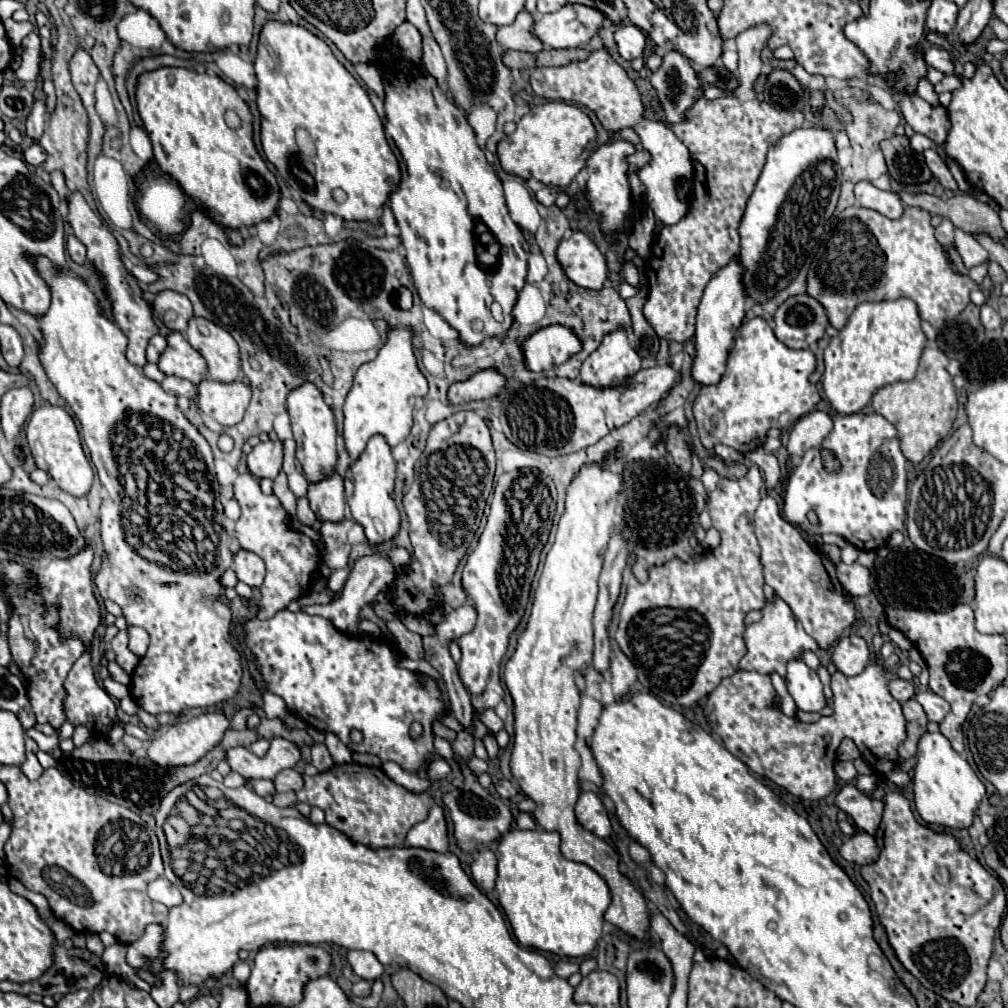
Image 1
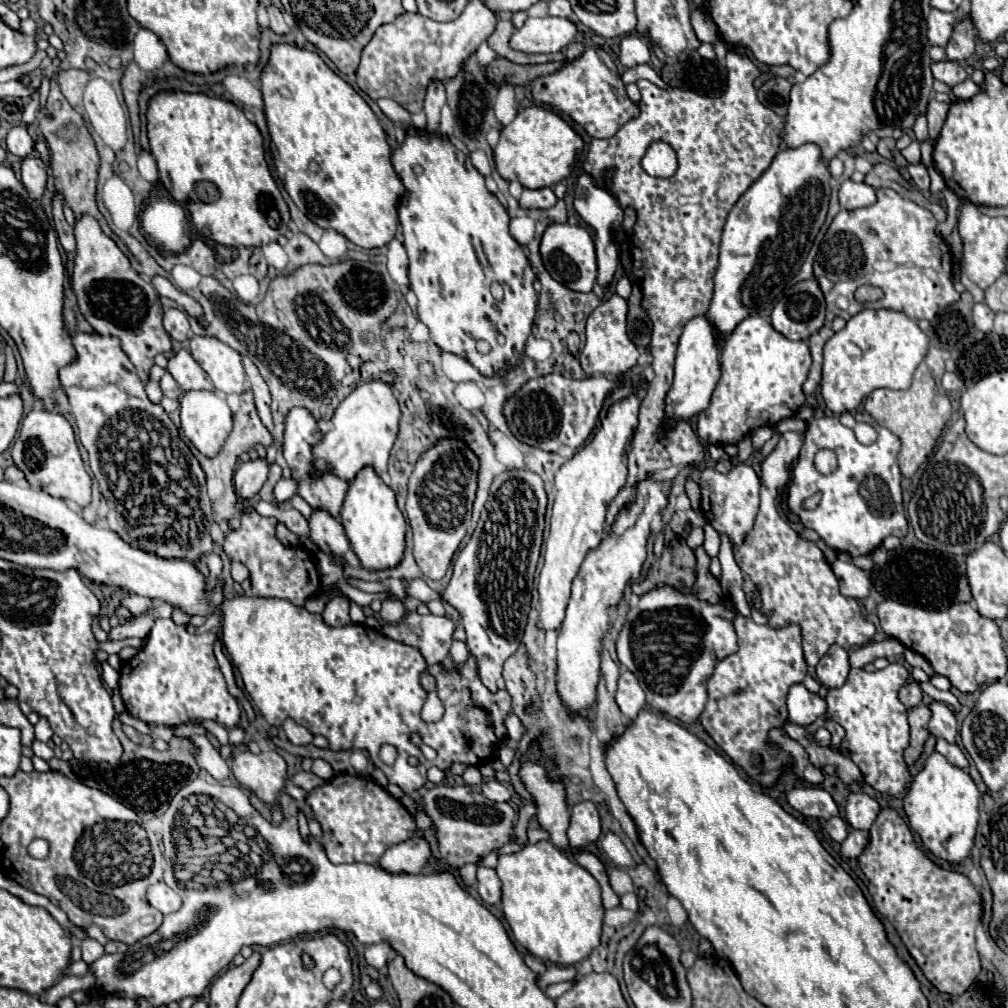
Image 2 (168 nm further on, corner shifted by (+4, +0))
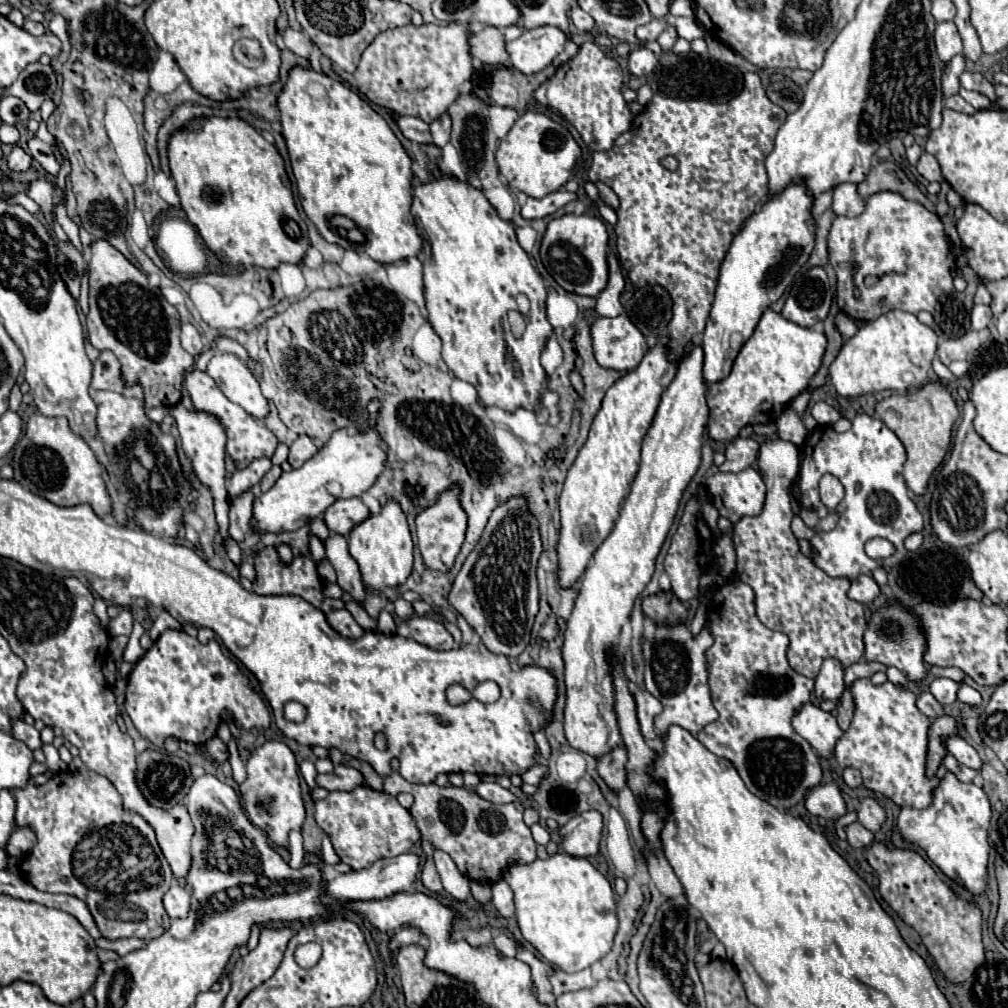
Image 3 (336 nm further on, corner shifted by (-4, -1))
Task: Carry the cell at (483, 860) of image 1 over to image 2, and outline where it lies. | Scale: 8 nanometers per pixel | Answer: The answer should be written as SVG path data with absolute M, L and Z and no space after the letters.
M478 866L478 892L486 904L498 904L500 902L502 892L500 892L500 878L498 878L496 870Z

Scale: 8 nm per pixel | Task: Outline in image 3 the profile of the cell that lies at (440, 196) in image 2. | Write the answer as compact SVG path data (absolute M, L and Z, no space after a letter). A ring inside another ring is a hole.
M434 173L426 183L414 181L414 203L412 217L422 237L422 267L424 267L424 299L428 309L428 321L442 339L442 359L450 371L472 383L478 389L482 405L498 405L502 409L514 411L518 407L534 409L538 403L538 389L546 381L546 371L540 365L540 353L544 349L546 337L552 333L552 325L546 319L546 287L526 251L518 245L514 235L514 223L502 219L490 205L482 189L476 189L468 179L458 179L448 173ZM526 293L532 307L532 317L526 315L526 331L520 339L514 337L508 323L508 309L516 307L516 295ZM504 343L514 343L514 363L516 375L508 393L504 391Z

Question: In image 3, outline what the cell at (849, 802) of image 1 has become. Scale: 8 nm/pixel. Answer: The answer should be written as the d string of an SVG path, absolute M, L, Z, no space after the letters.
M866 797L866 799L860 801L858 821L860 821L866 829L870 829L872 833L876 833L876 831L882 827L884 819L886 819L886 813L884 813L884 809L878 805L876 799Z

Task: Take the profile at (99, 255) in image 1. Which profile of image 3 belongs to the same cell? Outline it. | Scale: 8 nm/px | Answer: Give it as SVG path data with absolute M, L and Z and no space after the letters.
M96 239L90 251L90 311L86 325L90 343L98 351L110 349L120 359L126 383L140 383L144 387L146 409L162 403L176 405L182 397L184 373L194 365L194 357L180 345L178 311L108 241Z

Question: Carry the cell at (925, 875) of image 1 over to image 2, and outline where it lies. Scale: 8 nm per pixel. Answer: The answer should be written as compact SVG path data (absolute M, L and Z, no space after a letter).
M884 808L870 828L870 840L858 856L868 878L868 892L882 916L898 930L924 976L940 990L960 996L980 972L974 932L980 918L980 894L968 876L942 870L914 842L908 824L896 810Z

